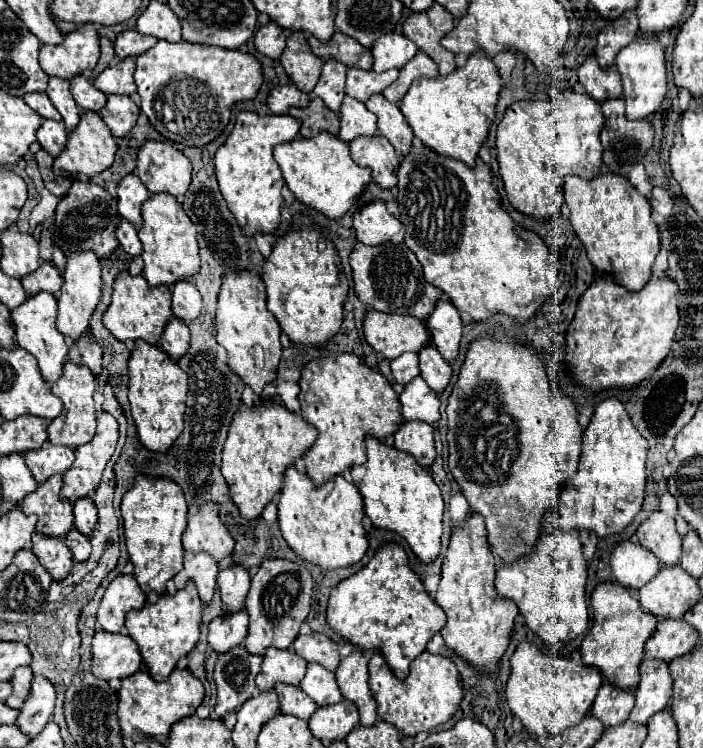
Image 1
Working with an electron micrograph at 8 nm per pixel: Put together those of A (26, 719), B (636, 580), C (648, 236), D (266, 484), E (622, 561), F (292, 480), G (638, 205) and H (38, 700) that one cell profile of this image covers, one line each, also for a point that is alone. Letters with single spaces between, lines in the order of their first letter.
A H
B E
C G
D
F

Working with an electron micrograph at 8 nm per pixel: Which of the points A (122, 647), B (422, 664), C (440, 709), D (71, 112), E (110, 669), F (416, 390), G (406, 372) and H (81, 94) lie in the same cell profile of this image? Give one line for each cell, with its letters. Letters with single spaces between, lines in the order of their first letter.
A E
B C
D
F
G
H

